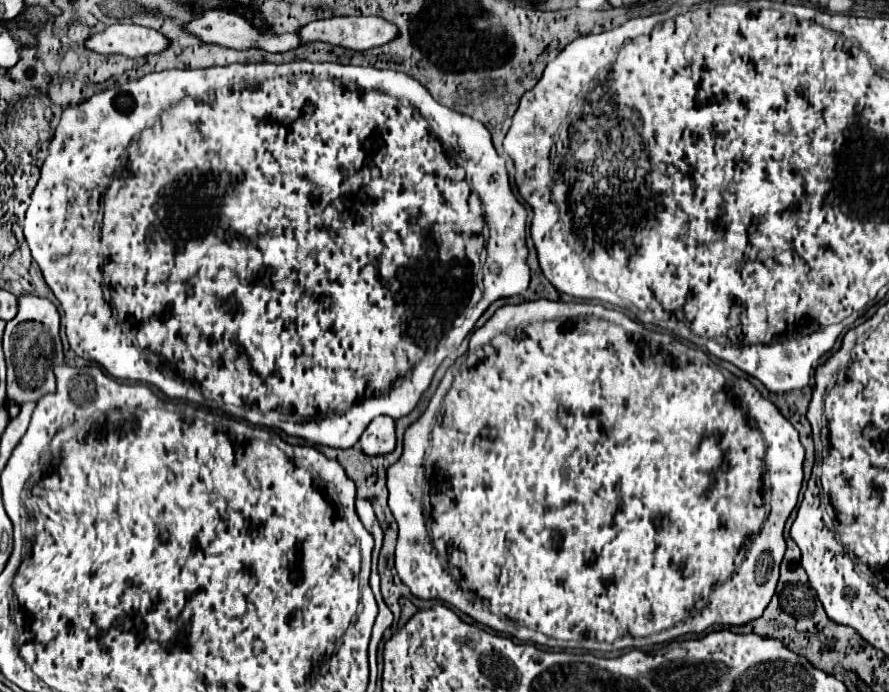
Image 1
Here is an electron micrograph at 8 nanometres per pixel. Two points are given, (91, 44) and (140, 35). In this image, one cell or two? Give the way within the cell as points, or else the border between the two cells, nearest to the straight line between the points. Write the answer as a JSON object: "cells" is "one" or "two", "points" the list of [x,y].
{"cells":"one","points":[[103,41]]}

